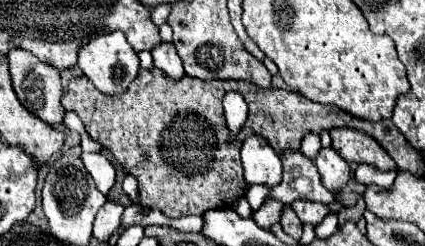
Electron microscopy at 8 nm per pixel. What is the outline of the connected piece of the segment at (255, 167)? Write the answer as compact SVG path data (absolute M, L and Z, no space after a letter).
M251 135L243 143L241 161L247 185L275 187L281 183L281 159L263 137Z

